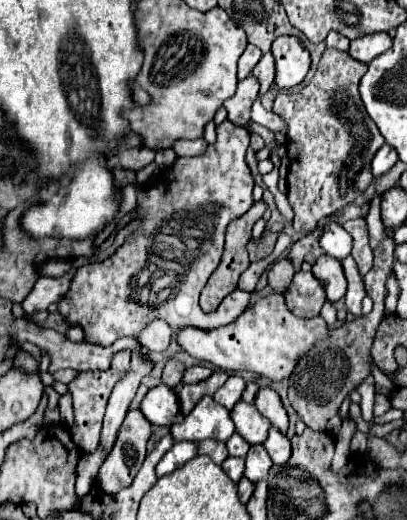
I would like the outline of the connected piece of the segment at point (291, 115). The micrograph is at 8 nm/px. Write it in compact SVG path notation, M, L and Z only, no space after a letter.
M326 49L316 75L300 93L280 93L274 99L272 111L288 125L288 201L294 209L292 225L300 233L314 231L322 219L352 203L374 179L370 161L384 145L384 137L360 101L358 83L366 69L368 65L354 61L346 51Z

